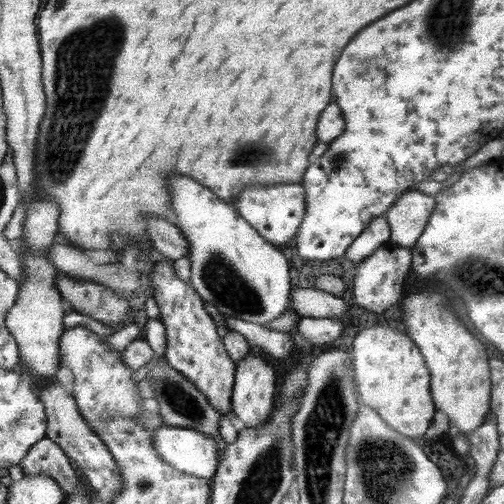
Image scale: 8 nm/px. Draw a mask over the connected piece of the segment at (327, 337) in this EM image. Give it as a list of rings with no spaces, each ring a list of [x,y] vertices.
[[[301,317],[294,331],[295,337],[301,336],[313,346],[326,346],[333,344],[340,338],[344,330],[342,317],[328,317],[327,319],[315,319]]]

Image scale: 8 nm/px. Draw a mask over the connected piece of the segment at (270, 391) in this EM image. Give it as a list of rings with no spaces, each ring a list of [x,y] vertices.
[[[248,354],[235,365],[234,386],[230,398],[231,412],[240,418],[245,428],[256,428],[266,424],[275,410],[276,374],[270,359]]]

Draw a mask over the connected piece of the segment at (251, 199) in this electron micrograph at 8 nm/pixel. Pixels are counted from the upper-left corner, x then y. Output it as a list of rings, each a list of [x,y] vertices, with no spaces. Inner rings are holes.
[[[278,183],[275,185],[252,185],[244,188],[234,201],[240,216],[250,223],[250,226],[269,243],[274,246],[282,246],[296,239],[298,227],[304,217],[304,207],[306,207],[306,194],[301,183]]]

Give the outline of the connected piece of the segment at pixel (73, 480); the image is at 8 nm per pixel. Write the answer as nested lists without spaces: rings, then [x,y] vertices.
[[[42,438],[36,444],[30,447],[26,456],[20,464],[23,469],[24,478],[39,476],[44,474],[54,478],[58,485],[64,489],[66,498],[76,489],[76,486],[81,486],[90,491],[81,482],[80,477],[77,477],[75,471],[71,468],[68,456],[62,452],[62,448],[49,438]]]

